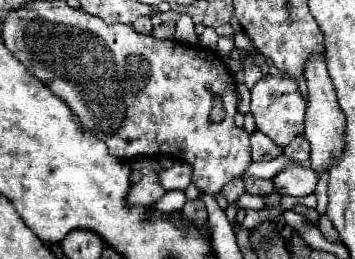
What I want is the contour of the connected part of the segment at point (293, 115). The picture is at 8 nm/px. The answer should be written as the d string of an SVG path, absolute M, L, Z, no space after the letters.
M286 74L266 76L252 88L252 104L250 112L256 120L256 130L266 134L276 146L284 148L292 142L292 138L304 134L304 114L306 114L306 100L298 90L294 78Z

